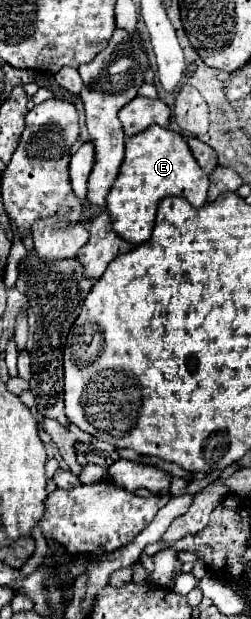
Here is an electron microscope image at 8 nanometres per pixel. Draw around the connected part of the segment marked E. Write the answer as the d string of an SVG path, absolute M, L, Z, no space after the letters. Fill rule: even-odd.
M153 124L149 130L127 138L125 160L119 168L119 176L107 196L107 212L113 222L113 230L129 244L139 246L151 238L157 206L167 196L183 196L191 206L201 208L207 200L209 176L195 162L187 142L179 132Z

